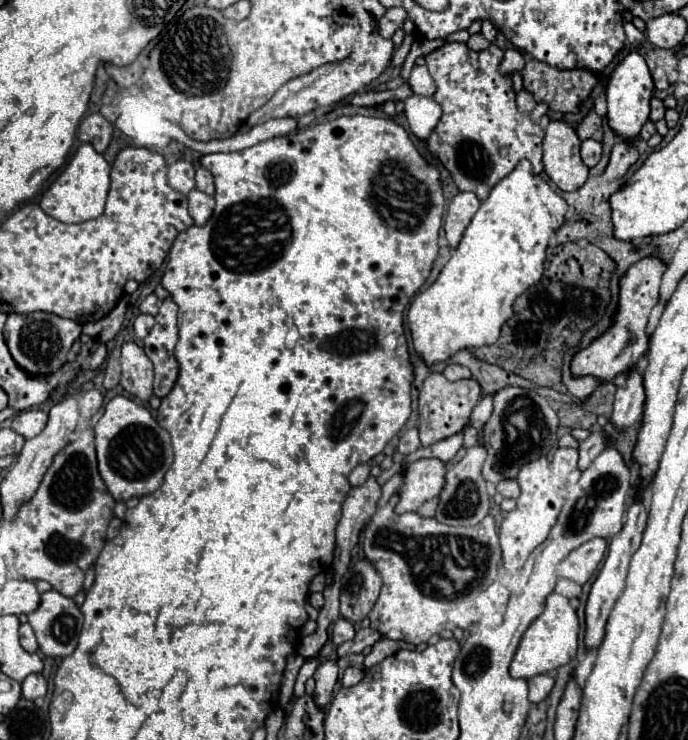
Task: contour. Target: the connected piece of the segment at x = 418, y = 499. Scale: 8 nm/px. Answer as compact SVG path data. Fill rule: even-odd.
M419 459L407 465L405 481L399 489L401 501L395 507L395 513L417 511L425 501L437 497L445 487L447 467L441 459Z

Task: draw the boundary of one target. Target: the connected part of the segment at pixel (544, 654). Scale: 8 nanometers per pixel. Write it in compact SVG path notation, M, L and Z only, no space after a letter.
M551 593L545 601L545 611L523 633L521 643L515 651L515 657L509 665L509 673L513 677L529 679L569 663L577 653L577 635L579 635L579 619L575 609L569 605L569 599L557 593Z

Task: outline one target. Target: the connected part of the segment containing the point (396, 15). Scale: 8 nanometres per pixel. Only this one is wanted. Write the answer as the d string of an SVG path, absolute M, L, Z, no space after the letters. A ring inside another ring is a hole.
M401 7L387 9L387 11L385 11L385 15L383 15L383 17L377 21L377 27L379 27L381 37L391 39L391 37L393 37L393 33L395 33L397 29L401 29L401 27L403 27L405 19L407 19L405 9L401 9Z

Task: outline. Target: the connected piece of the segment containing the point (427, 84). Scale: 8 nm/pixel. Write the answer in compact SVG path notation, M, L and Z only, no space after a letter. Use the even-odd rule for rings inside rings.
M413 67L413 71L411 71L411 75L409 75L409 79L407 79L407 83L409 83L409 87L411 87L411 91L415 93L415 95L433 95L433 89L435 89L435 81L431 79L431 75L429 75L429 71L427 71L427 67Z

